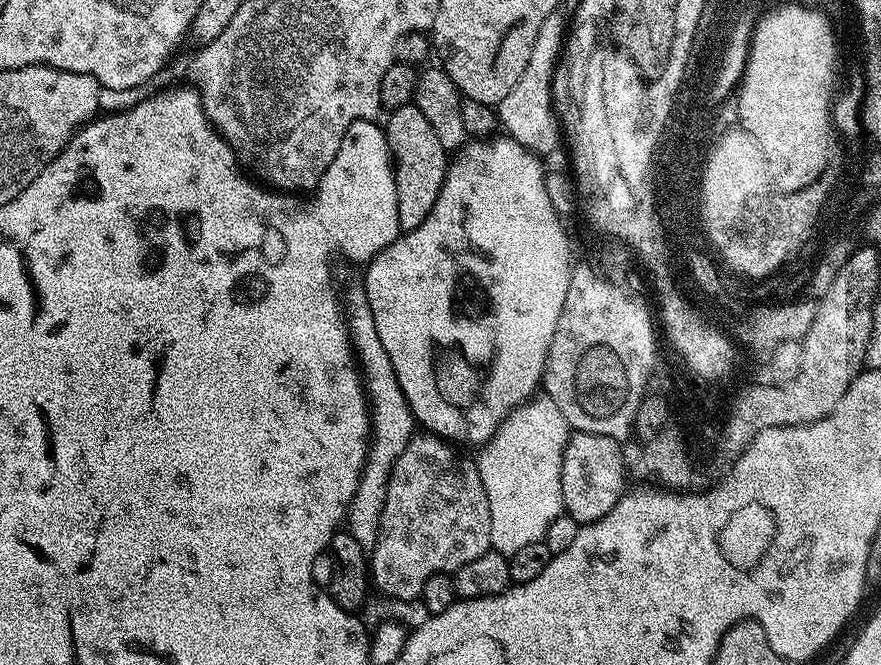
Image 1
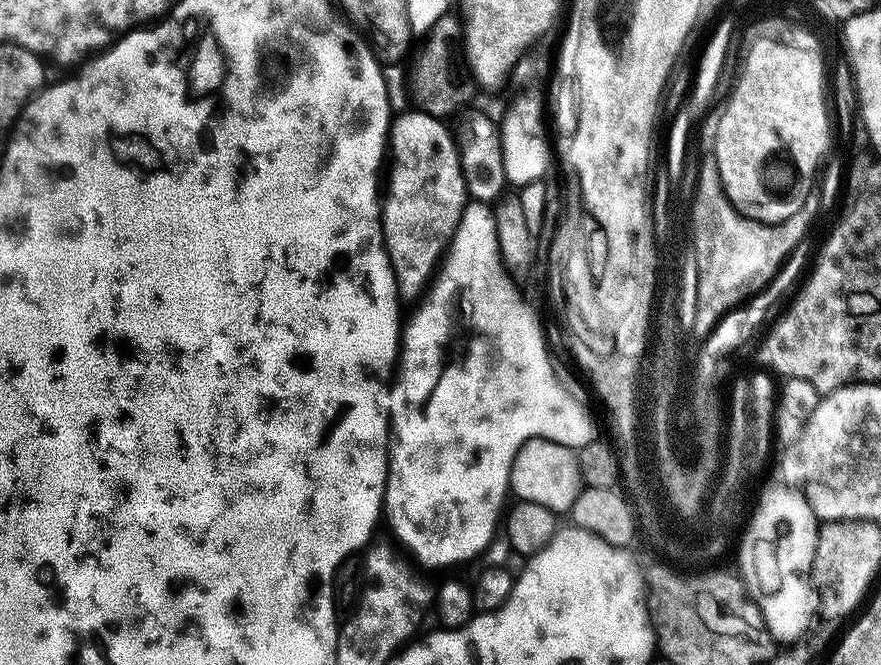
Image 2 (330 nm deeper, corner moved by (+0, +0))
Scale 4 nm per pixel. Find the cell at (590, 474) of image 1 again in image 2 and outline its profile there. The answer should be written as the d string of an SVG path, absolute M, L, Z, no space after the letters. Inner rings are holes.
M534 438L527 440L518 450L510 470L510 492L517 501L538 502L557 514L567 513L582 491L582 479L573 449L562 446L557 440Z

